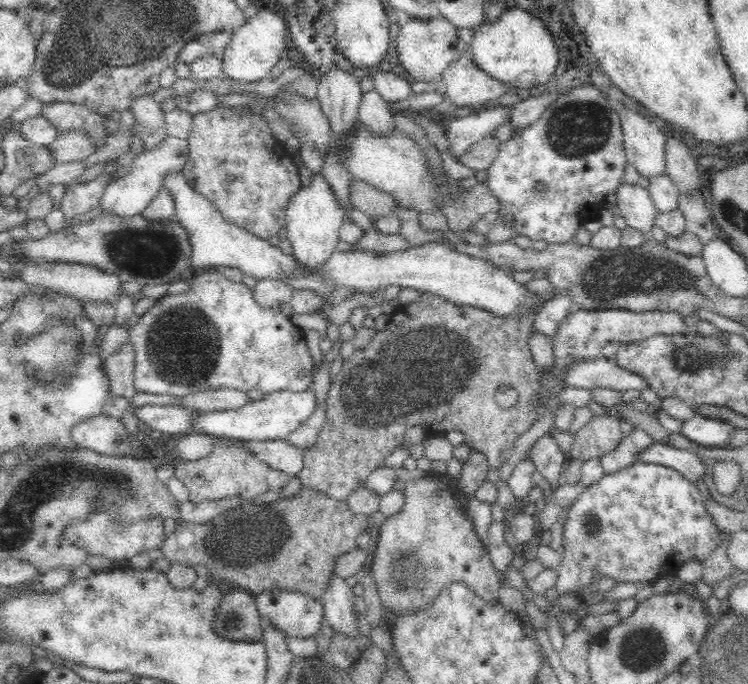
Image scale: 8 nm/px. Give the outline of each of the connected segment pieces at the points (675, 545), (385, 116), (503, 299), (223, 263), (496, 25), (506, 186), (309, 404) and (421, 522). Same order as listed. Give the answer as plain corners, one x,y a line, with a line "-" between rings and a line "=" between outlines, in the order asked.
641,461
616,473
605,474
599,482
586,487
566,515
562,559
554,585
558,599
550,602
553,613
559,614
559,598
563,594
581,595
603,578
612,578
616,583
652,584
660,578
676,576
680,566
686,562
706,562
723,545
724,532
708,514
704,501
697,486
689,484
674,471
648,467
=
374,90
363,95
359,106
359,122
368,132
389,137
394,133
393,107
387,104
=
428,243
385,257
376,257
368,252
336,252
327,265
319,270
327,272
339,286
350,286
362,293
372,293
392,284
403,288
428,291
447,298
460,306
473,306
489,311
504,321
532,320
546,305
536,292
531,292
524,283
516,282
506,271
480,259
444,247
444,243
=
182,167
166,170
164,178
160,180
161,189
172,197
174,205
174,220
185,231
185,238
190,243
190,258
188,258
189,275
207,270
211,267
234,267
241,270
244,275
260,278
274,278
286,270
301,270
292,260
292,255
283,253
279,247
270,245
266,240
251,234
230,222
222,210
212,202
207,195
196,190
188,182
=
508,10
498,22
486,22
473,30
466,53
480,72
514,90
539,86
556,70
556,46
552,36
538,18
524,10
=
592,84
578,85
558,94
536,122
499,143
498,154
486,169
483,182
496,197
498,221
504,224
503,218
510,216
510,229
533,242
544,240
549,245
572,242
586,222
599,218
599,212
607,203
606,196
614,194
623,184
622,176
628,162
619,110
607,92
=
313,385
297,393
270,393
250,405
236,410
198,410
189,408
189,433
209,435
218,439
238,440
279,440
301,426
317,407
317,394
=
430,472
422,478
406,480
401,491
404,503
401,510
390,516
380,526
379,538
372,558
369,577
388,615
393,618
422,613
446,590
448,585
466,585
477,597
487,605
498,605
500,587
498,576
488,552
480,545
471,515
471,508
460,506
459,498
462,493
450,483
450,475

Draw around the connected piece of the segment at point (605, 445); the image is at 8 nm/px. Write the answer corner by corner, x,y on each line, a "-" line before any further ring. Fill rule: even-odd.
606,415
595,416
589,424
574,434
574,444
568,459
590,460
613,452
622,442
621,420

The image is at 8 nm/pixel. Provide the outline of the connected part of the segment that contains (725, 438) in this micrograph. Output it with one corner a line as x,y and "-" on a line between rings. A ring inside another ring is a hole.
694,414
694,418
683,422
679,434
694,444
716,448
728,446
732,428
722,420

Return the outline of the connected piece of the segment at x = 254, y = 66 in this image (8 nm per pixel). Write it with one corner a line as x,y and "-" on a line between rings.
270,10
257,13
253,12
251,21
243,29
233,32
221,58
220,75
234,84
256,84
268,79
269,72
286,52
287,34
283,18

